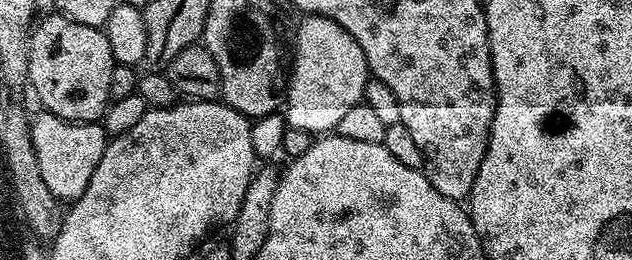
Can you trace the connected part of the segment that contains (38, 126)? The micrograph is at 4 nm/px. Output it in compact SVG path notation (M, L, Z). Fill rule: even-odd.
M41 112L31 122L30 138L33 141L34 154L38 160L39 173L43 184L50 189L57 200L75 200L87 192L95 168L107 145L104 125L95 122L65 122L59 116Z

